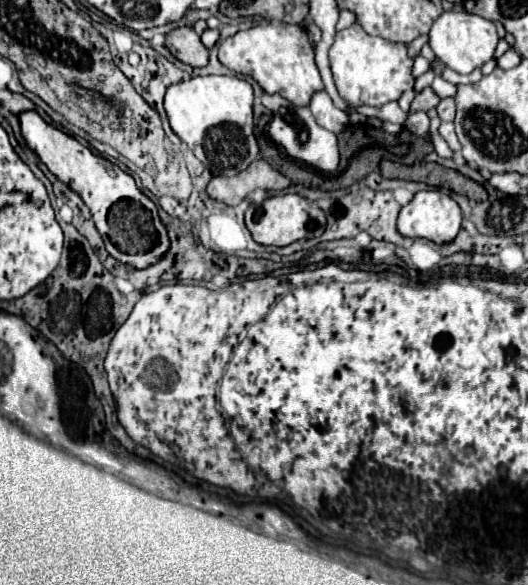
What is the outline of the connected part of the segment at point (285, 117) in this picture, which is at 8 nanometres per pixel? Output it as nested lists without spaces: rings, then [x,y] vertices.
[[[264,93],[262,97],[262,105],[268,107],[274,117],[270,121],[270,137],[284,147],[284,151],[294,157],[294,160],[303,161],[307,165],[315,168],[323,173],[335,173],[338,169],[338,143],[336,143],[336,135],[324,127],[320,127],[310,109],[308,107],[296,107],[290,101],[286,101],[280,95],[270,95]]]

